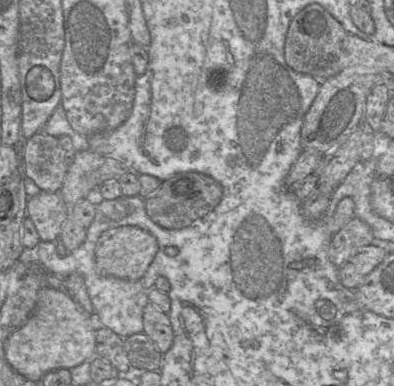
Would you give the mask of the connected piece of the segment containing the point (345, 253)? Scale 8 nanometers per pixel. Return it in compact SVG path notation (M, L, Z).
M353 217L337 233L332 235L329 244L329 258L339 267L362 247L371 244L374 235L371 227L362 220Z

